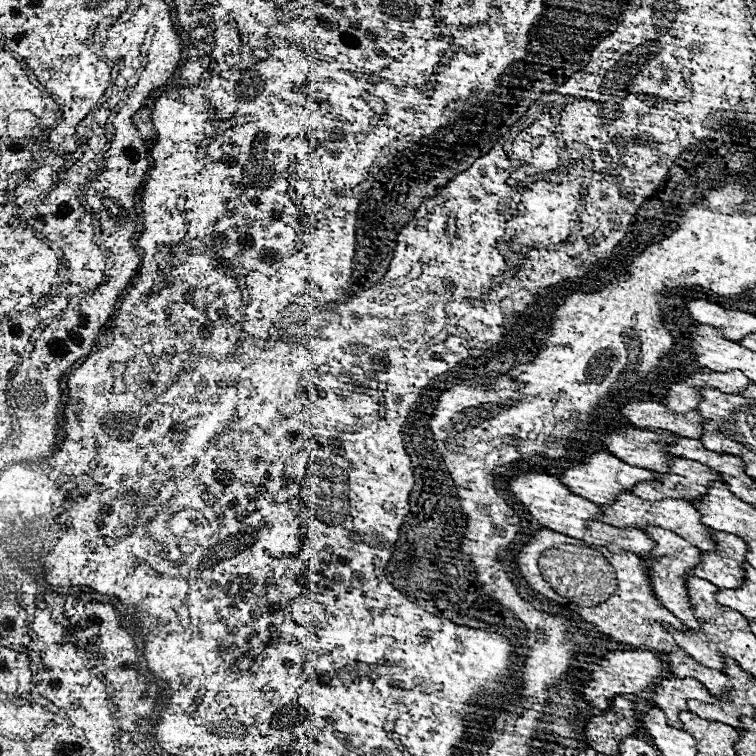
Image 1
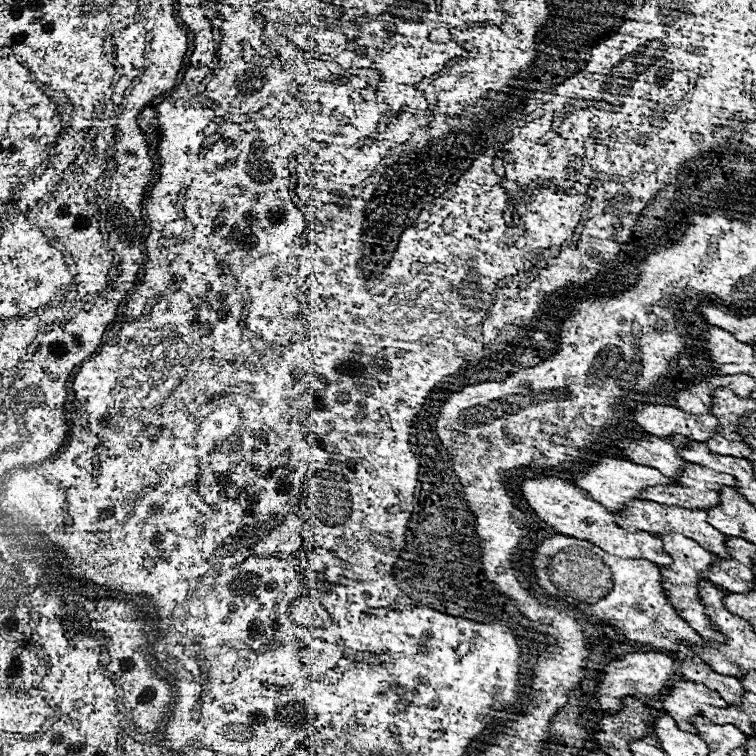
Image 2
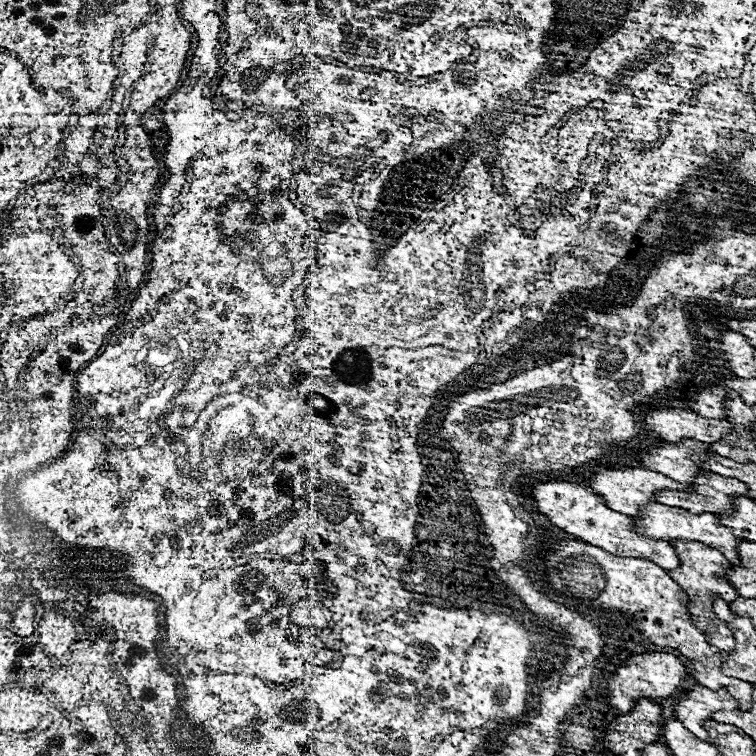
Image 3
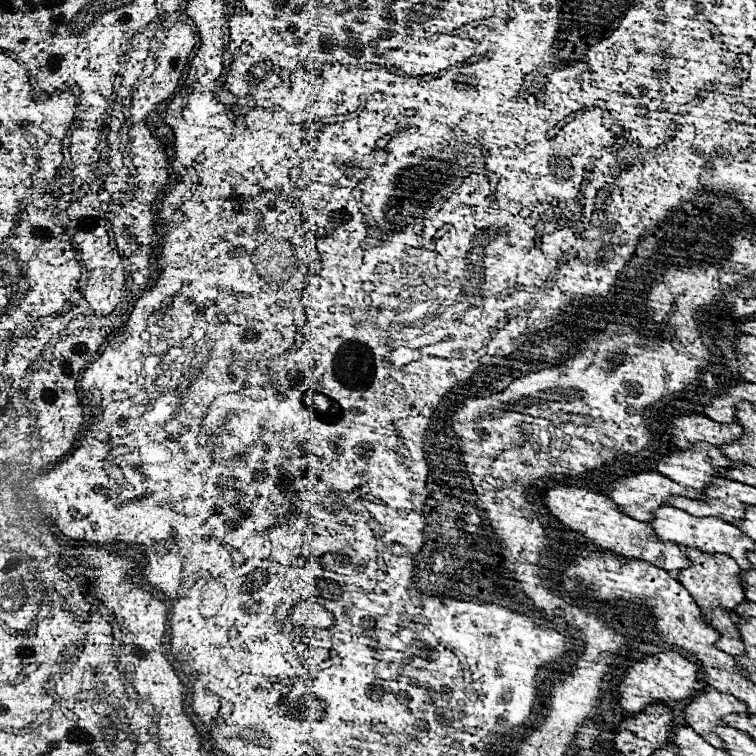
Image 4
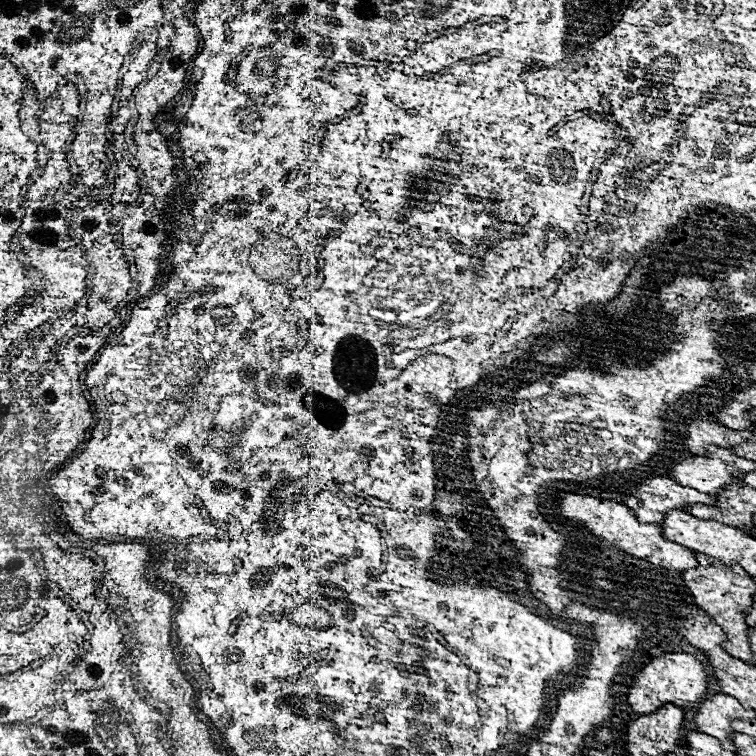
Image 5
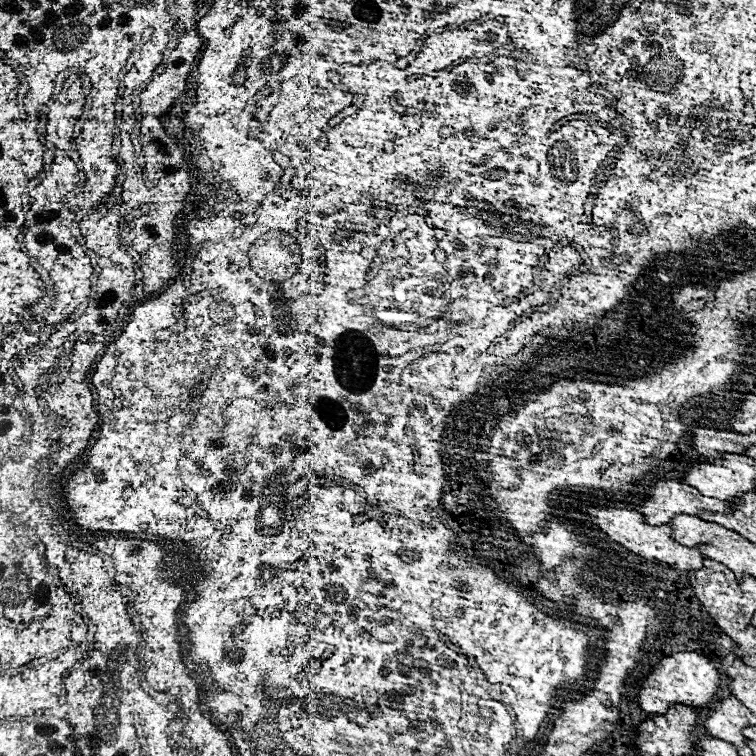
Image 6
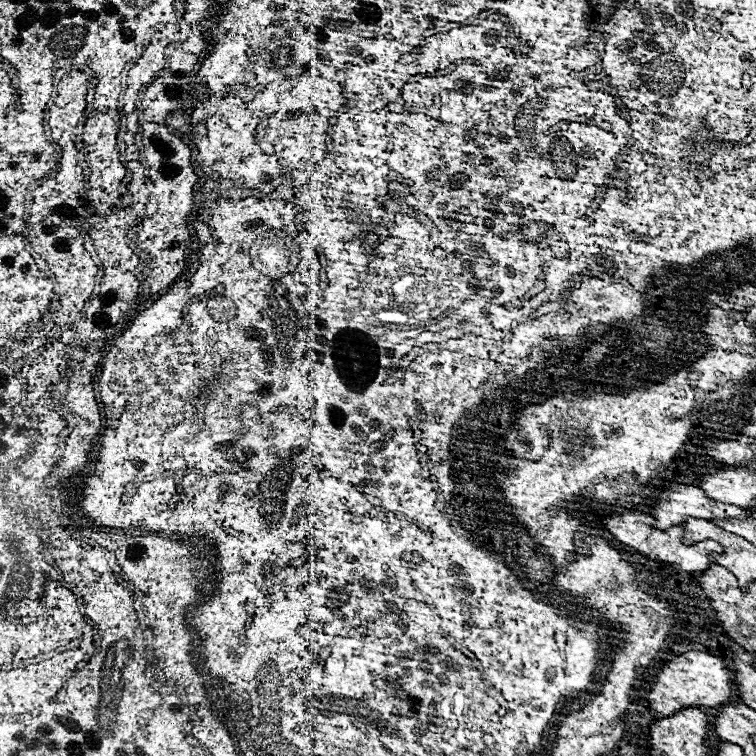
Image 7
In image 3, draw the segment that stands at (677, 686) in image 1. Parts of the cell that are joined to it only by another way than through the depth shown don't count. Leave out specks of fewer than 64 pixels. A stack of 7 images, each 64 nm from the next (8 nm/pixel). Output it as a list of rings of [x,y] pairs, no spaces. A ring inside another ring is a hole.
[[[692,686],[678,698],[674,712],[676,712],[676,718],[692,734],[696,734],[706,742],[712,742],[704,728],[704,722],[710,722],[716,710],[736,710],[736,708],[740,708],[738,702],[726,692],[714,692],[704,686]]]

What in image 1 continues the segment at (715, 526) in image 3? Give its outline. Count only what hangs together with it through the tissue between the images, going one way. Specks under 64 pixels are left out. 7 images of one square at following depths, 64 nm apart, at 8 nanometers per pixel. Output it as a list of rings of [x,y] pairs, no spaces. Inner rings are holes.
[[[618,494],[618,500],[612,506],[604,506],[602,510],[604,510],[604,522],[608,522],[612,526],[632,526],[632,528],[656,526],[656,528],[664,528],[664,530],[680,534],[694,546],[700,546],[700,550],[704,550],[704,552],[716,550],[716,542],[710,534],[710,528],[700,522],[700,512],[684,500],[668,498],[662,502],[650,502],[644,498],[636,498],[634,494]]]

